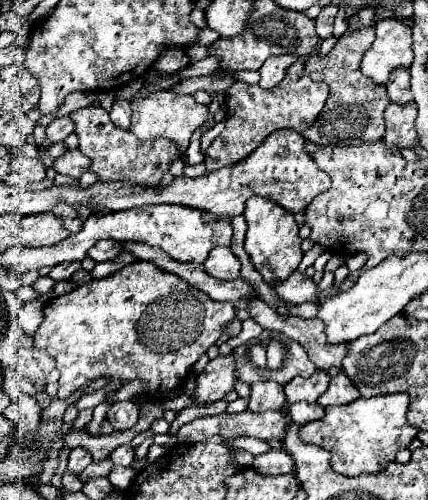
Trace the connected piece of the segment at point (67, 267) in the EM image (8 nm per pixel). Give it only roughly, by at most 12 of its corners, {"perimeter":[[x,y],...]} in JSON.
{"perimeter":[[65,262],[51,268],[49,276],[55,282],[69,280],[81,264]]}

